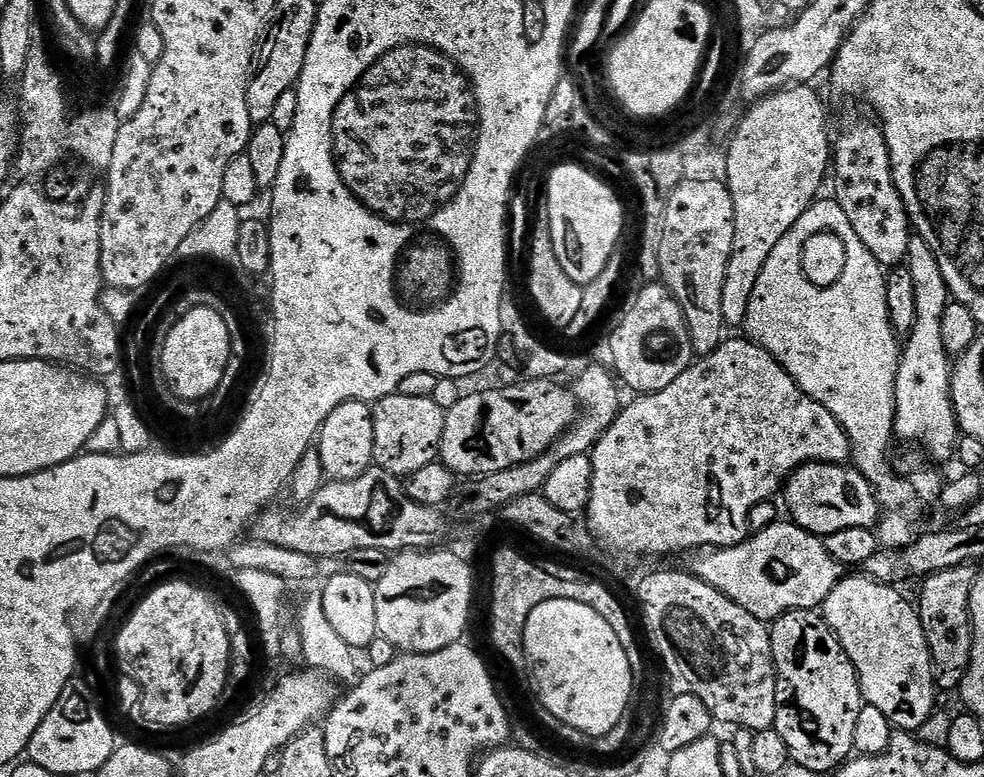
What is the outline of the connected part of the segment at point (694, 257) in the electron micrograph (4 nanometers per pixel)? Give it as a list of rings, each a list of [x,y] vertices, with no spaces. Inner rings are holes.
[[[685,179],[667,198],[668,208],[665,210],[660,246],[660,280],[670,290],[678,306],[682,306],[682,314],[686,314],[693,353],[697,357],[709,356],[726,339],[726,325],[722,318],[722,286],[726,286],[726,266],[730,266],[734,246],[734,198],[725,182],[692,182]]]

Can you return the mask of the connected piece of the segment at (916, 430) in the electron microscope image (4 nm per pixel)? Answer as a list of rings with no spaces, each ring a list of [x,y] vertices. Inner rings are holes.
[[[914,234],[910,238],[906,267],[914,278],[918,318],[911,334],[903,341],[900,354],[895,435],[912,444],[921,444],[937,462],[943,462],[952,458],[958,448],[958,425],[952,408],[953,365],[946,346],[942,346],[942,314],[946,314],[950,293],[946,278],[942,278],[942,266],[938,266],[938,258],[934,258],[934,250],[926,246],[921,236]]]

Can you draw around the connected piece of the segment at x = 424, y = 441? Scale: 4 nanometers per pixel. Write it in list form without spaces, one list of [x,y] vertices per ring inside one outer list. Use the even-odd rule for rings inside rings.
[[[397,394],[375,401],[372,409],[375,467],[407,478],[422,470],[422,466],[437,463],[445,415],[445,409],[438,407],[430,396],[410,398]]]

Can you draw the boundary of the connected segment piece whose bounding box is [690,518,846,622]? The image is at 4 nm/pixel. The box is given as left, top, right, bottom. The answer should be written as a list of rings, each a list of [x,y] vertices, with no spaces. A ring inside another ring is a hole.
[[[784,518],[777,519],[775,524],[766,526],[761,532],[749,535],[748,539],[743,540],[738,546],[700,550],[691,557],[691,560],[692,575],[714,586],[726,598],[742,606],[742,610],[754,614],[754,618],[765,622],[777,620],[788,612],[797,612],[803,608],[819,609],[830,594],[830,590],[834,590],[834,586],[838,586],[846,575],[844,565],[839,564],[826,550],[821,537],[807,532],[805,528],[799,528],[797,524]]]

